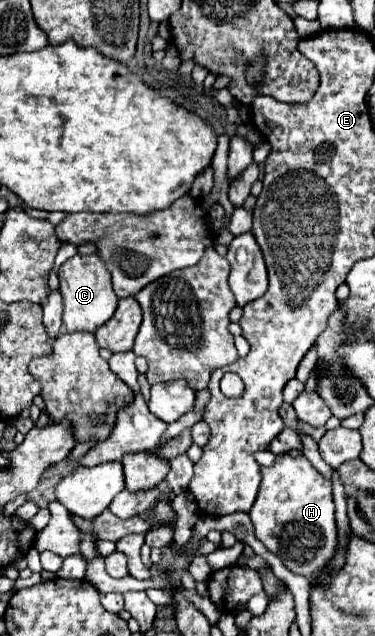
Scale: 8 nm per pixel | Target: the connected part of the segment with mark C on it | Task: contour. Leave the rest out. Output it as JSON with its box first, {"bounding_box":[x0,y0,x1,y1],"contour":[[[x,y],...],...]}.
{"bounding_box":[60,253,118,333],"contour":[[[98,253],[92,255],[74,255],[60,269],[60,293],[64,297],[64,329],[66,331],[88,331],[94,333],[100,325],[104,325],[116,311],[118,297],[112,289],[110,271]]]}

